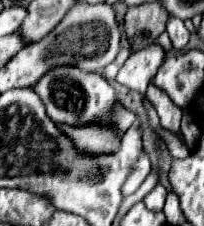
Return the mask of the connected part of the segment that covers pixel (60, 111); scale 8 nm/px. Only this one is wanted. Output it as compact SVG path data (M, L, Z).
M55 68L47 72L33 90L41 96L53 122L61 126L113 126L121 138L135 120L135 112L119 102L113 86L103 80L101 74L85 74L77 72L77 68Z

